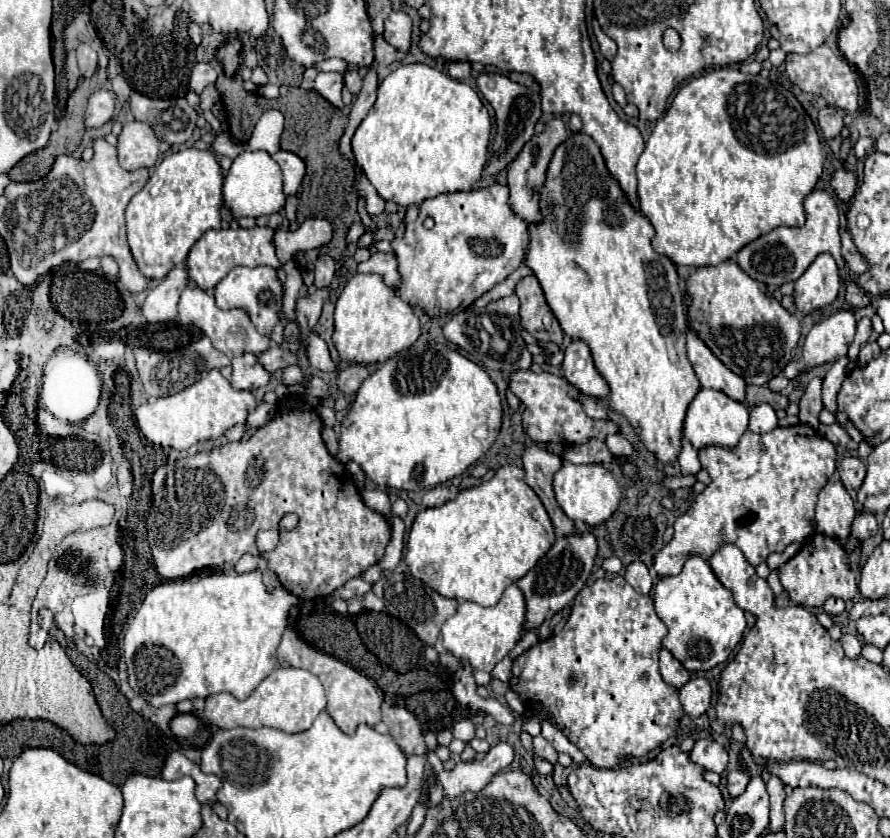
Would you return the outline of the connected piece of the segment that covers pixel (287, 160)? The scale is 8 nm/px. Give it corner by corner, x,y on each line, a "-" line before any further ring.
279,150
277,154
273,154
272,158
279,162
281,170
283,170
283,190
285,194
295,194
301,180
303,180
303,174
305,174
305,164
303,160
293,154
293,152
287,152
287,150

